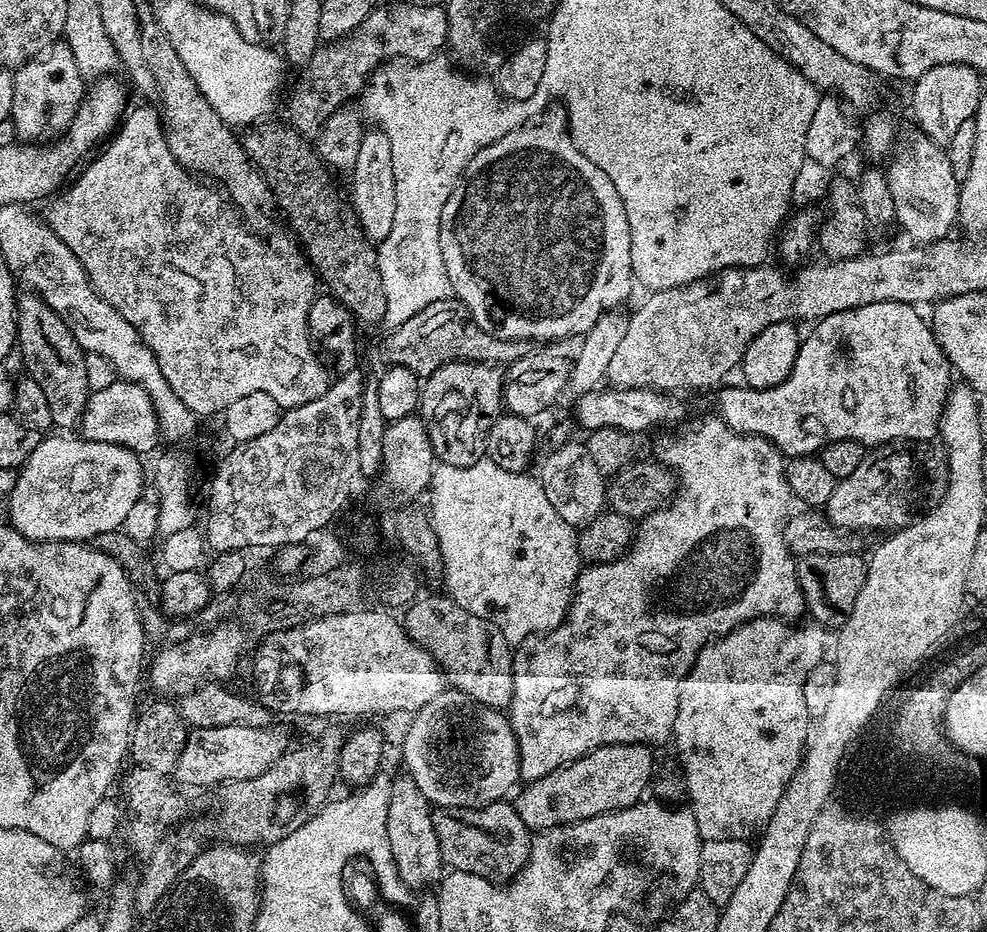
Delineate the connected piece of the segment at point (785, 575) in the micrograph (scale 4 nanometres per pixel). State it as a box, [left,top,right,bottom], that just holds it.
[506,414,806,782]

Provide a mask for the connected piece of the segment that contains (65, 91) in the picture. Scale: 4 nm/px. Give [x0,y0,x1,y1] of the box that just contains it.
[12,42,86,142]

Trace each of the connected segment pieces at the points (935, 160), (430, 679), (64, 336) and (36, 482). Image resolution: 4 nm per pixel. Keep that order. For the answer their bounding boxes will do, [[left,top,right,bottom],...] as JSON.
[[886,130,960,246],[252,610,446,718],[16,294,90,430],[8,434,146,544]]

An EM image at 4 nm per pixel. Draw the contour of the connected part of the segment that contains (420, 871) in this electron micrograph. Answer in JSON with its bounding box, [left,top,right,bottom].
[386,774,446,890]

